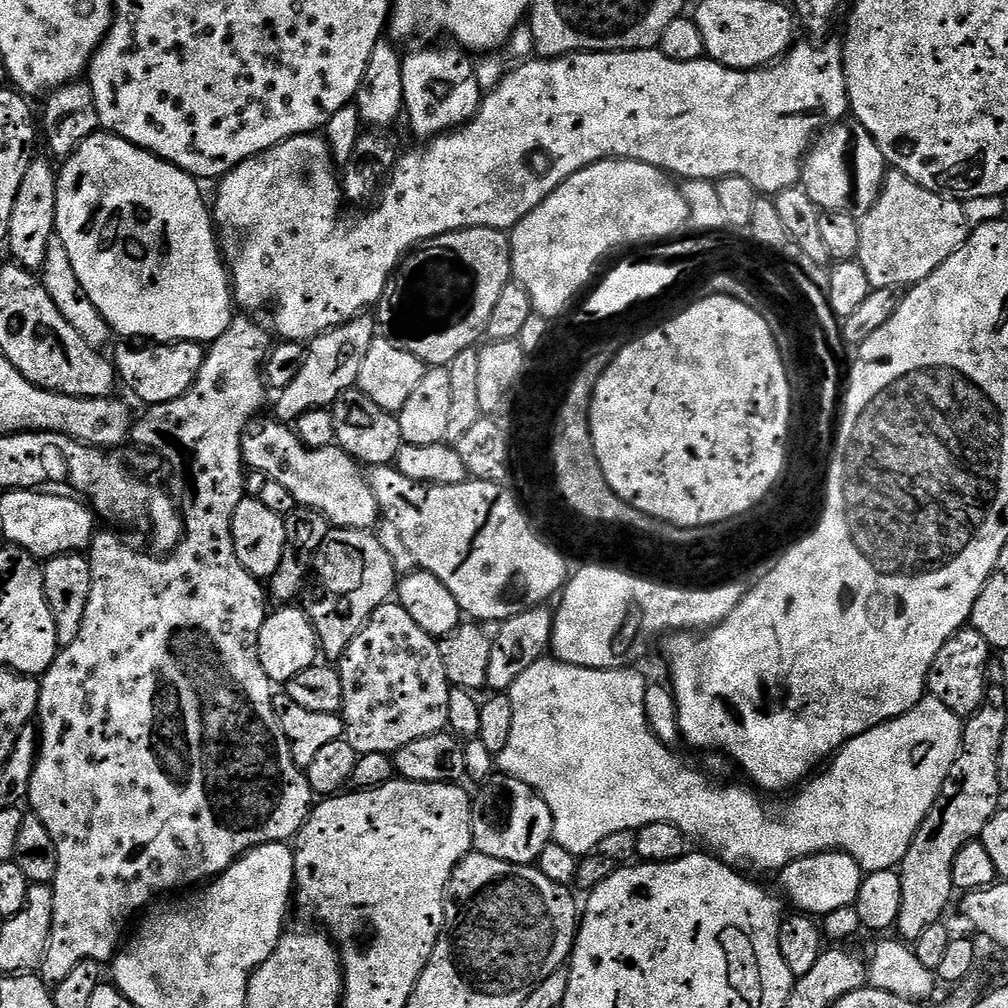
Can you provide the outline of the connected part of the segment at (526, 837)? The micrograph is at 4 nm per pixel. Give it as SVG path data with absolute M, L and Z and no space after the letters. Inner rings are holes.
M493 774L479 785L480 788L472 796L472 846L475 851L486 854L490 858L498 858L511 864L535 865L540 859L542 850L553 843L554 818L550 814L550 806L526 782L513 776Z

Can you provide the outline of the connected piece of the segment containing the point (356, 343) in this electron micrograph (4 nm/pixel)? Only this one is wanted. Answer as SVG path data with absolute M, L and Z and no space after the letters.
M361 314L347 320L342 326L323 332L307 345L304 354L304 369L290 382L290 386L279 389L276 400L275 419L280 422L294 422L311 408L328 408L335 404L344 392L353 391L360 383L362 362L370 346L378 338L376 324L371 315Z

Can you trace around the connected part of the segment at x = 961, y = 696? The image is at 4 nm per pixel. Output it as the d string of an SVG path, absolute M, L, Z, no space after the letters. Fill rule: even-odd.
M970 626L961 628L950 638L950 642L946 642L946 646L942 646L942 650L938 650L938 658L934 658L934 666L930 666L927 695L942 702L942 706L949 708L955 716L972 716L983 706L988 694L988 665L993 656L993 649L988 647L986 638L982 638L978 630Z

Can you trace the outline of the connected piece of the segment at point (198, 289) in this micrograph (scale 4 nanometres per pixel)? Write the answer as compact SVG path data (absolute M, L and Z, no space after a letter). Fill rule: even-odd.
M107 130L95 132L90 138L86 138L86 142L82 142L76 153L67 157L63 164L64 169L62 167L59 169L56 178L56 236L70 253L74 274L78 274L78 282L82 282L82 290L86 290L86 298L94 302L98 314L108 323L113 333L120 338L137 336L140 339L137 341L157 344L174 344L177 340L189 340L195 344L208 346L212 341L222 338L234 315L234 293L225 257L224 260L220 257L220 244L216 241L218 228L209 205L208 208L204 205L204 196L200 193L201 185L197 177L174 166L169 160L163 160L152 152L136 148L121 136L113 136Z

